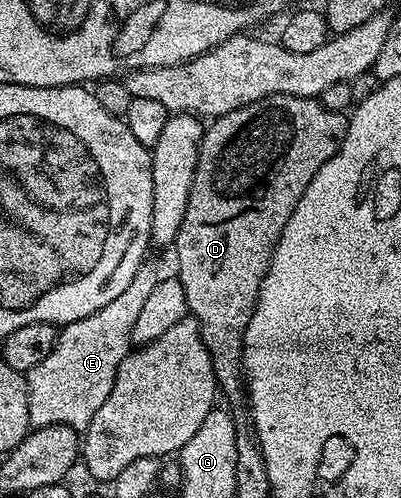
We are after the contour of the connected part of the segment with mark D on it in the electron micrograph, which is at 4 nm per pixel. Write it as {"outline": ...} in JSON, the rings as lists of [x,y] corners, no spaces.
{"outline":[[[276,94],[211,119],[203,131],[196,174],[188,194],[188,210],[184,210],[184,222],[180,222],[172,253],[178,259],[176,275],[184,286],[189,315],[202,328],[204,346],[212,358],[214,380],[218,383],[221,395],[226,395],[225,403],[231,409],[241,404],[243,407],[244,404],[244,330],[248,322],[252,322],[260,286],[268,274],[268,266],[280,242],[280,234],[284,226],[288,226],[288,218],[292,218],[296,202],[304,198],[308,182],[316,178],[316,170],[320,170],[320,166],[324,166],[324,162],[328,162],[328,158],[340,150],[340,142],[344,142],[349,125],[346,112],[328,110],[321,99]]]}

